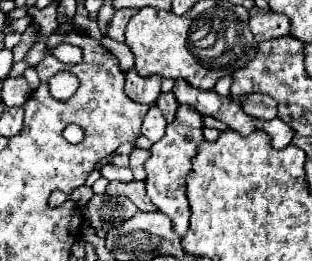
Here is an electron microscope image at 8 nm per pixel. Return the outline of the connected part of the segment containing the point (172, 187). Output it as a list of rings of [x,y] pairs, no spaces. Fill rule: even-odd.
[[[179,105],[175,121],[167,125],[165,137],[159,139],[157,143],[153,143],[153,147],[149,151],[151,157],[145,163],[147,197],[153,201],[153,205],[161,213],[169,215],[169,219],[173,223],[173,231],[179,237],[185,235],[185,231],[189,227],[189,217],[191,217],[189,203],[187,203],[187,199],[183,199],[183,183],[185,183],[185,177],[191,169],[191,157],[195,155],[195,149],[203,141],[205,141],[205,137],[203,137],[203,115],[199,111],[193,111],[193,107]]]

